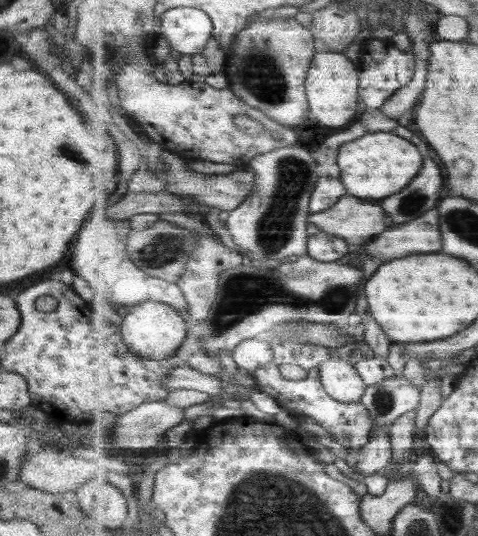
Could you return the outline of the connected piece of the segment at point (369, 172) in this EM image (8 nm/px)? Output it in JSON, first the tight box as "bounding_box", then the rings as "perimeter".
{"bounding_box":[338,131,424,202],"perimeter":[[[394,131],[367,134],[342,146],[338,156],[338,166],[342,169],[342,180],[348,184],[348,195],[381,202],[408,188],[424,168],[424,154],[416,144],[398,136]]]}

